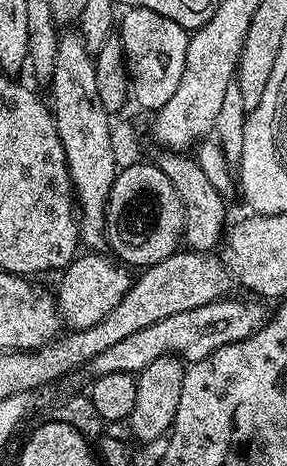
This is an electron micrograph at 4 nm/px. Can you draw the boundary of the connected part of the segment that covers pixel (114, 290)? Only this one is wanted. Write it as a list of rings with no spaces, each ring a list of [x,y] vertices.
[[[79,253],[61,272],[56,298],[58,301],[58,317],[67,328],[82,331],[86,327],[96,325],[116,305],[120,305],[123,295],[128,293],[132,275],[125,266],[119,265],[113,258],[105,259],[102,253]]]

